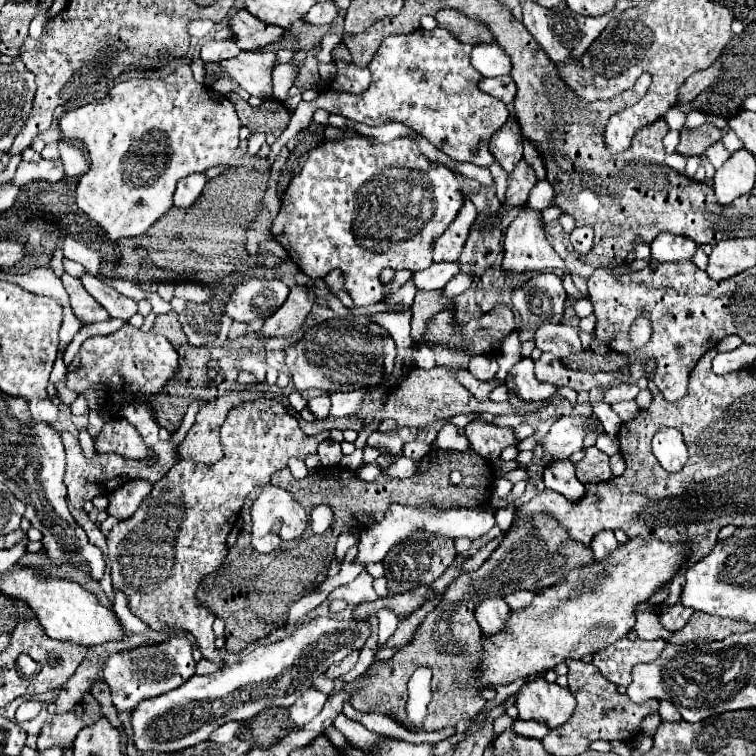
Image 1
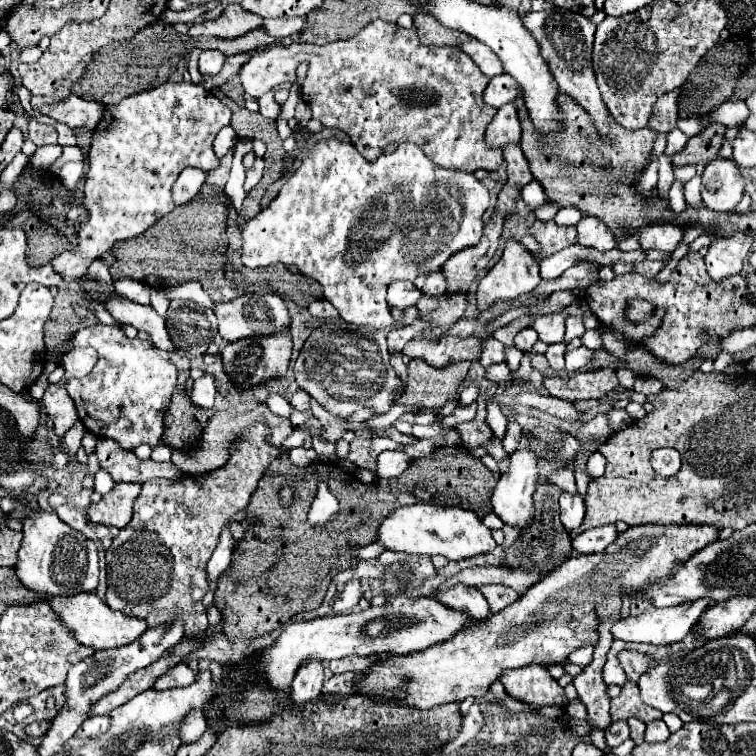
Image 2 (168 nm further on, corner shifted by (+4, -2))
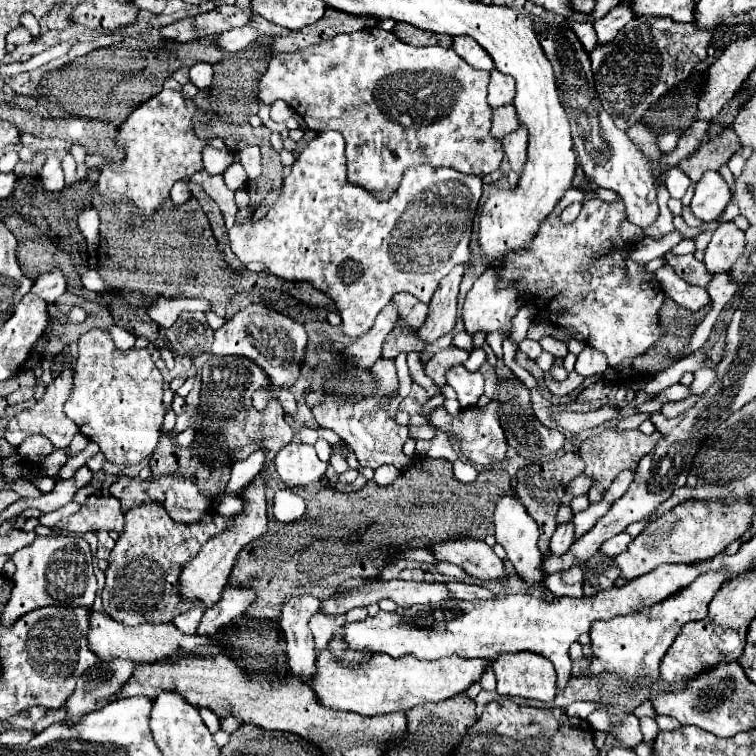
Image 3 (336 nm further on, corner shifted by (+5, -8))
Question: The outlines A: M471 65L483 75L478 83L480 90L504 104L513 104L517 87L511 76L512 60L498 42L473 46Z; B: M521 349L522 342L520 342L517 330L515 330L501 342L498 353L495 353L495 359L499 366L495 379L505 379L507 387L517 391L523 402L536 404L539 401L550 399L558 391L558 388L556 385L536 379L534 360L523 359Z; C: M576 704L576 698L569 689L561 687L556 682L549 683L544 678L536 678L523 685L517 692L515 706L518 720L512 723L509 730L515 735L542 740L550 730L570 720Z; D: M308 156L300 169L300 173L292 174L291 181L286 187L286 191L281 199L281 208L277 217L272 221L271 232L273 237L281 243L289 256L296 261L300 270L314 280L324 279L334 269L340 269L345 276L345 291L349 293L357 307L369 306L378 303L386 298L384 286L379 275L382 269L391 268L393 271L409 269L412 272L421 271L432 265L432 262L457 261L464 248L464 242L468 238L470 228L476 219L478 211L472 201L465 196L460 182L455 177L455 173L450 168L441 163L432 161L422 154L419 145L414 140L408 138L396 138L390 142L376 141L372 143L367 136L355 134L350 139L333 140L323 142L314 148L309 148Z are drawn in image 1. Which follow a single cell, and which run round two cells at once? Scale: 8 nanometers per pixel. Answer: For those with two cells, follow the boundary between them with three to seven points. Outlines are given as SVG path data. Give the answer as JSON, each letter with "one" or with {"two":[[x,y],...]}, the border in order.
{"A":{"two":[[510,76],[500,75],[483,78]]},"B":{"two":[[522,359],[509,371],[506,378]]},"C":{"two":[[518,720],[538,719],[550,729]]},"D":{"two":[[465,196],[460,210],[444,232],[432,244],[433,261]]}}

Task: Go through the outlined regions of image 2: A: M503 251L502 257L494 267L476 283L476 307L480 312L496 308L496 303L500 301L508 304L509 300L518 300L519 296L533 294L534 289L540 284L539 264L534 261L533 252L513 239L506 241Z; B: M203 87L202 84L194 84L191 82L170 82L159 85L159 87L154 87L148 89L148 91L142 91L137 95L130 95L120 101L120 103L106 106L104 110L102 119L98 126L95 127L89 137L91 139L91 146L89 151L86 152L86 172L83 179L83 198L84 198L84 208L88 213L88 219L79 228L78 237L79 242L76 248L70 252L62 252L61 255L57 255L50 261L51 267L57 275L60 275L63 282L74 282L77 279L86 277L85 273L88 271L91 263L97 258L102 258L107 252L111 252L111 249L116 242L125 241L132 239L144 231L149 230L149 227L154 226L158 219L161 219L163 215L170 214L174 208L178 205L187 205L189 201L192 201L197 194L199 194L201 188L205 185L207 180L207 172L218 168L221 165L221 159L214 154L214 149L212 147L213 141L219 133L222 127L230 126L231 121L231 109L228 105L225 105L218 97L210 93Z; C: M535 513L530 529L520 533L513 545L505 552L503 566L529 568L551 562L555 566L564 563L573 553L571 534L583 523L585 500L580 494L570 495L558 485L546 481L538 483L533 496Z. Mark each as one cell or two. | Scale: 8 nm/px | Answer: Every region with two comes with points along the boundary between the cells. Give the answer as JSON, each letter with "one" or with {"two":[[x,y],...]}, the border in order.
{"A":"one","B":{"two":[[206,172],[196,166],[187,166],[177,176],[172,185],[172,198],[176,206]]},"C":{"two":[[562,491],[558,498],[559,520],[570,534]]}}

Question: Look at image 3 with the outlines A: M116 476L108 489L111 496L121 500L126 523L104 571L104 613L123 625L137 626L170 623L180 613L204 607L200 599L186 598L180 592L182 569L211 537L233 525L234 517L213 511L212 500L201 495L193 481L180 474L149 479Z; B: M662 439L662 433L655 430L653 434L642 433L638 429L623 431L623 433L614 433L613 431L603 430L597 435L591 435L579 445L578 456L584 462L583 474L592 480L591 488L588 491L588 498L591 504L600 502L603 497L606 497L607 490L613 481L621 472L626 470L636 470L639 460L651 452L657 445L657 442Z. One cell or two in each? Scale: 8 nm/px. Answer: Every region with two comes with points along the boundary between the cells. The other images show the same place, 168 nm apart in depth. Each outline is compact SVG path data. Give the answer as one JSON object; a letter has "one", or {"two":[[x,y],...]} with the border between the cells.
{"A":{"two":[[211,508],[198,520],[186,523],[174,520],[155,500],[133,505],[125,511]]},"B":"one"}

